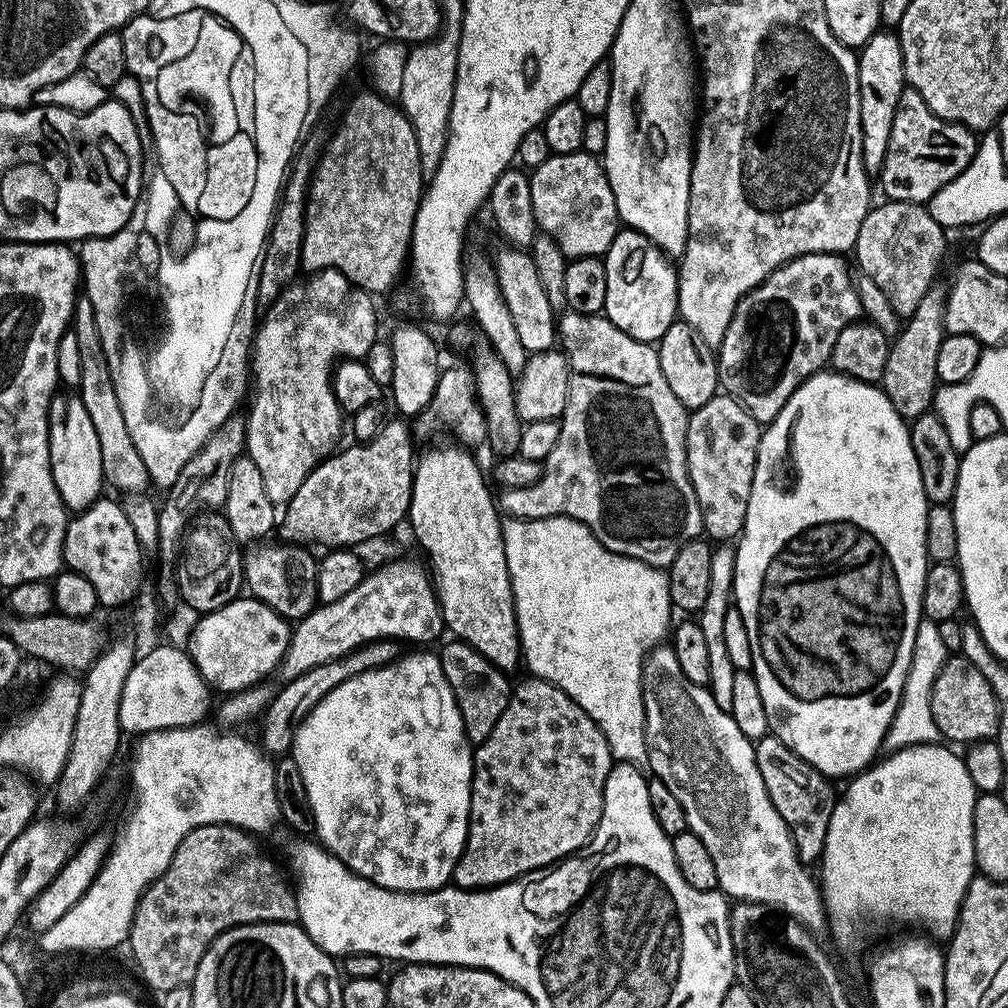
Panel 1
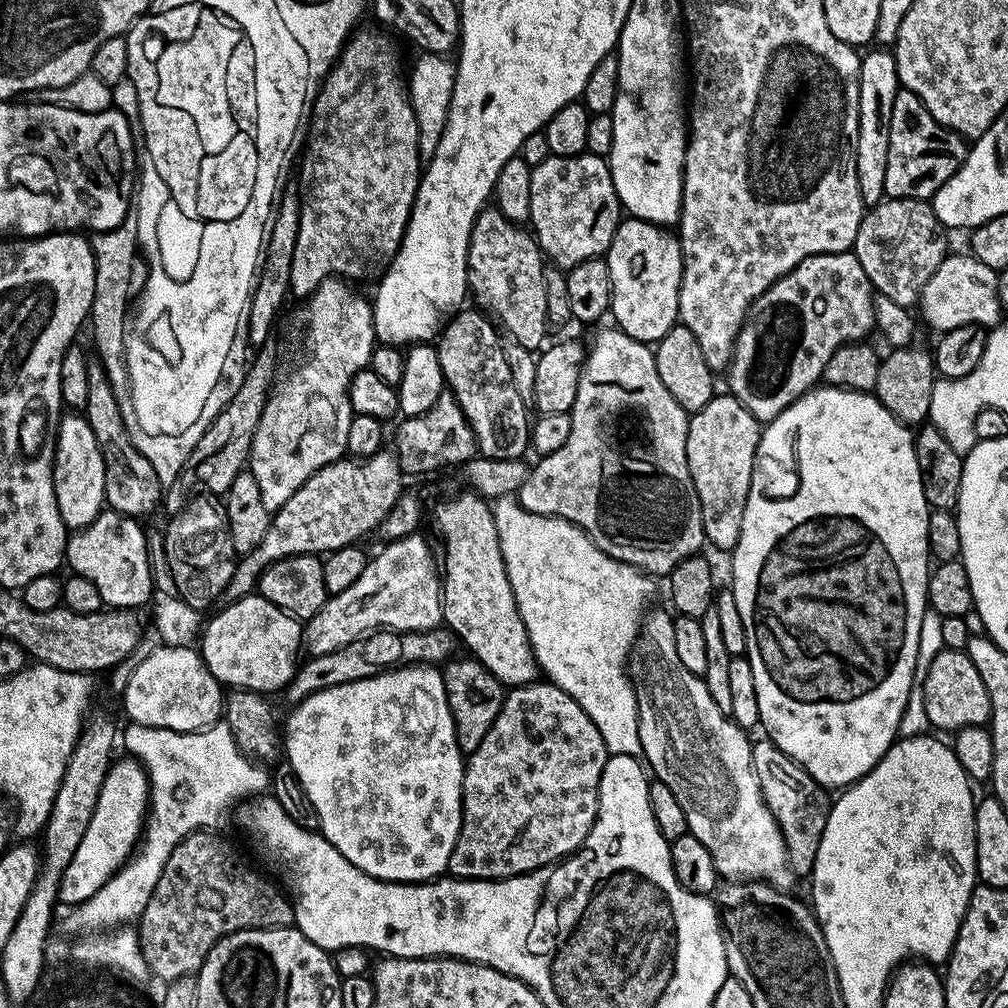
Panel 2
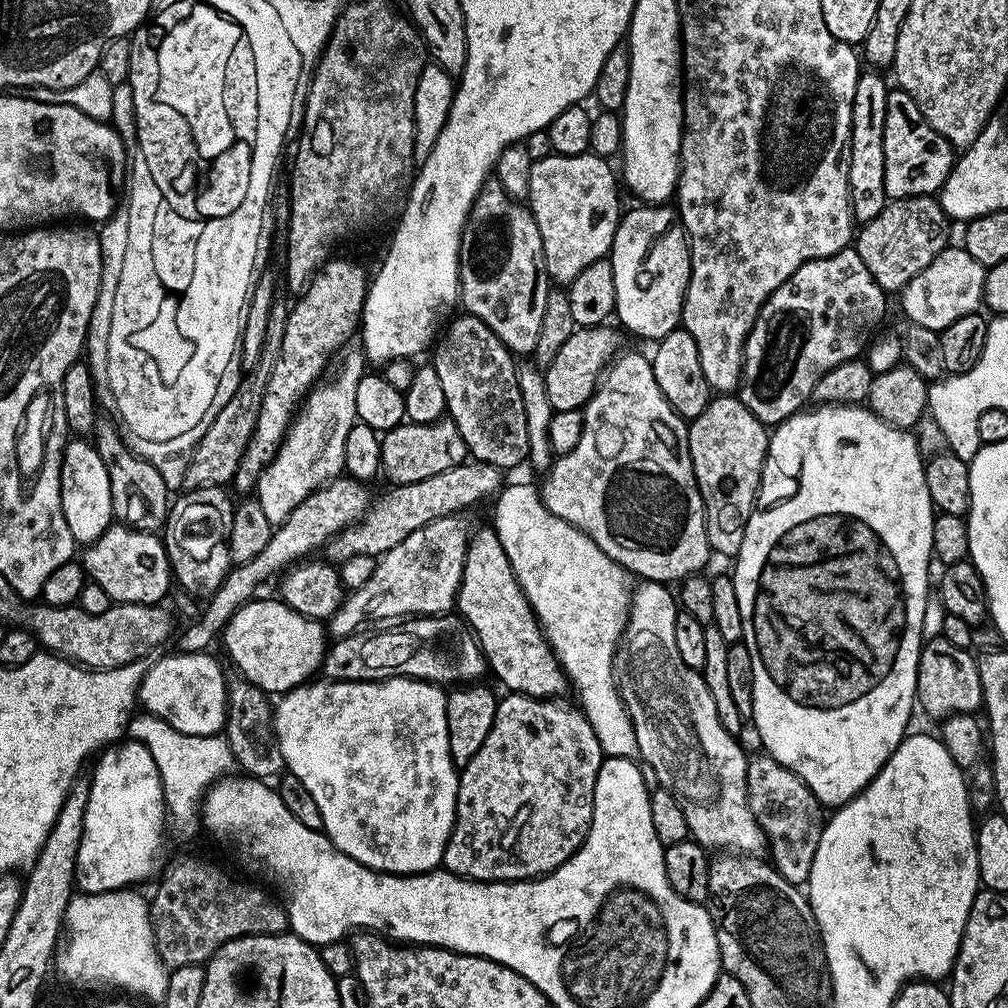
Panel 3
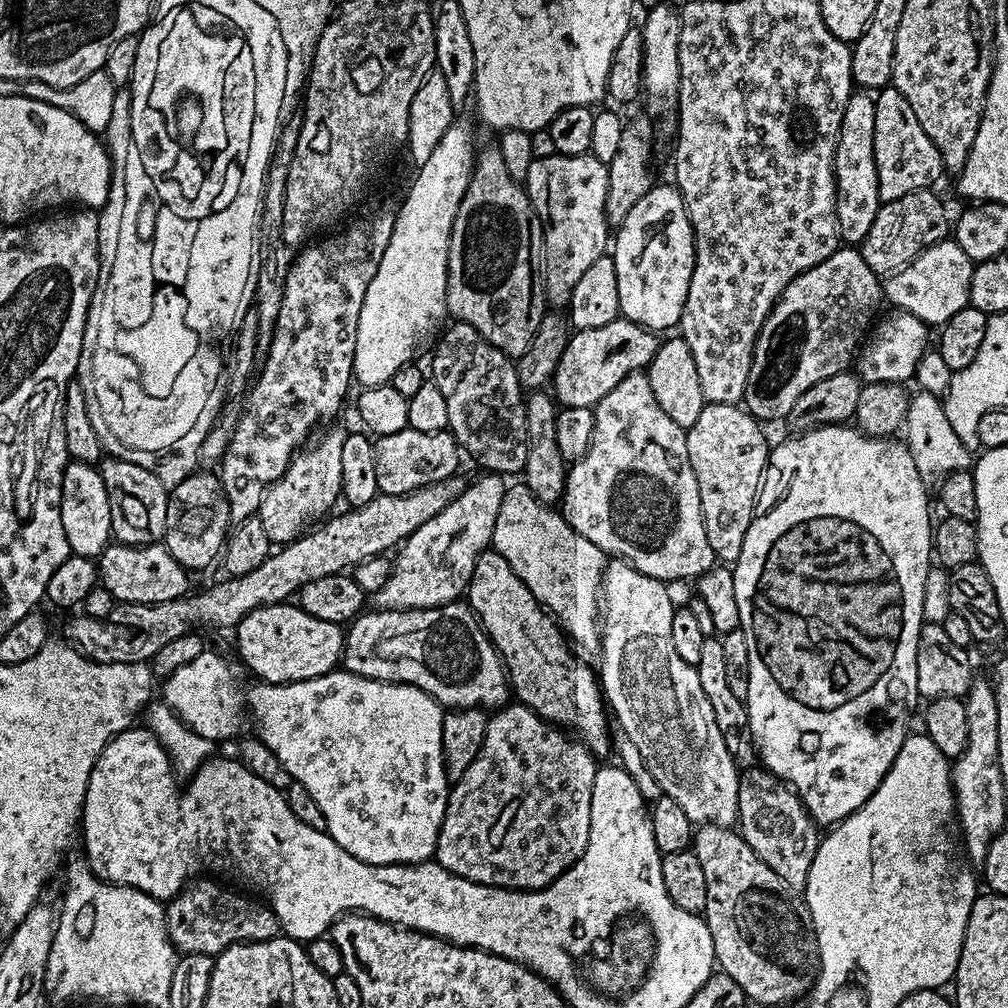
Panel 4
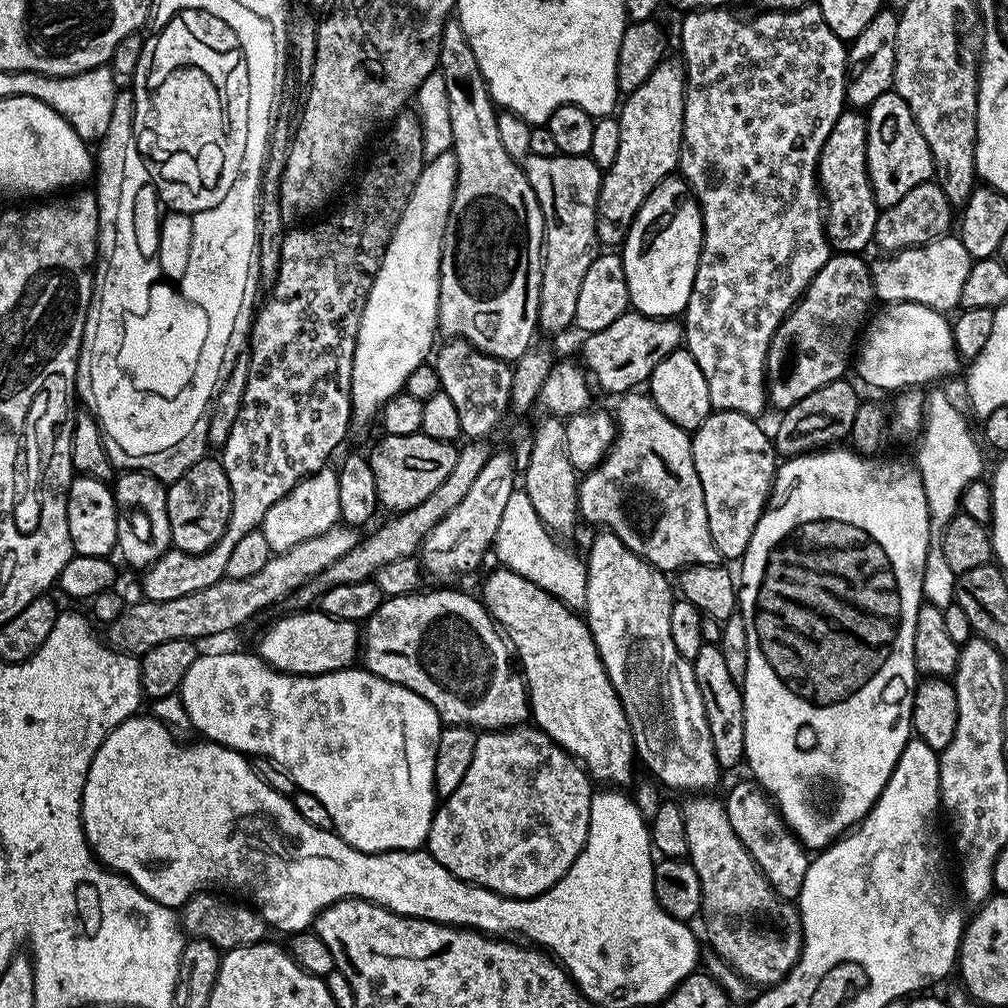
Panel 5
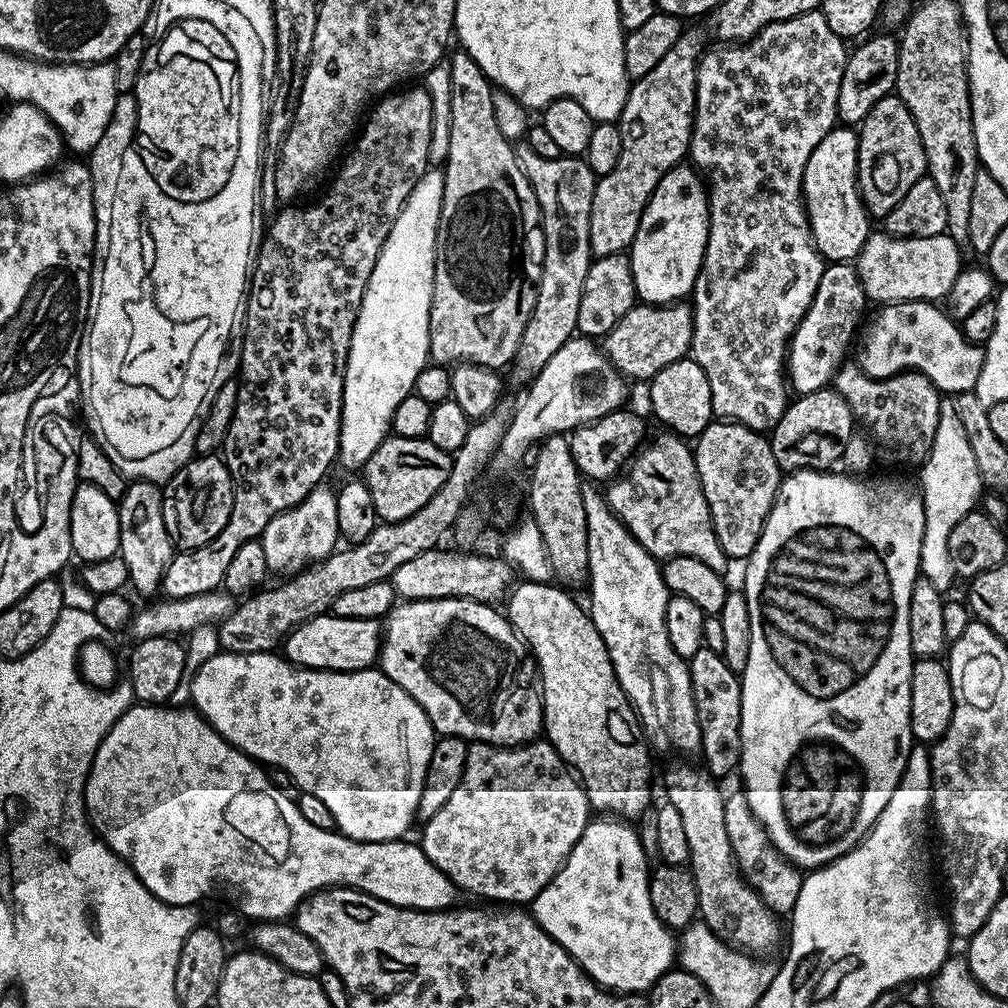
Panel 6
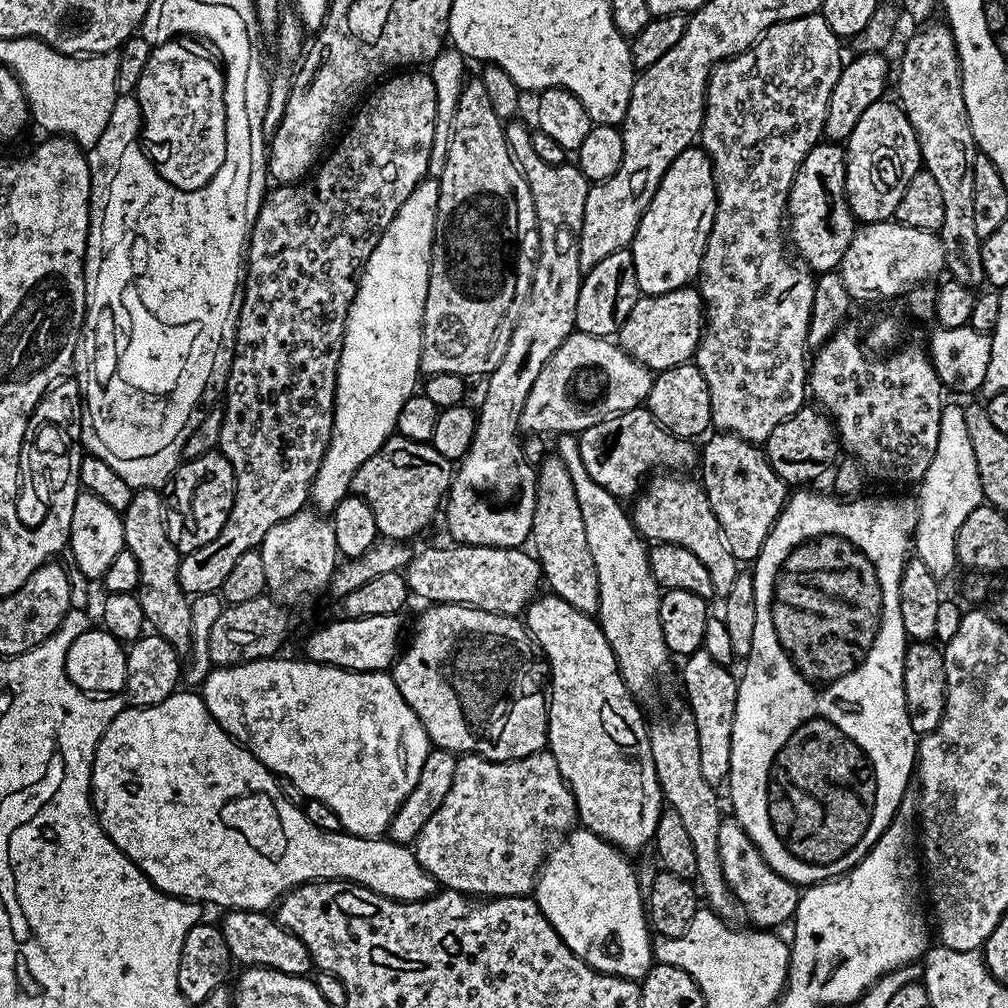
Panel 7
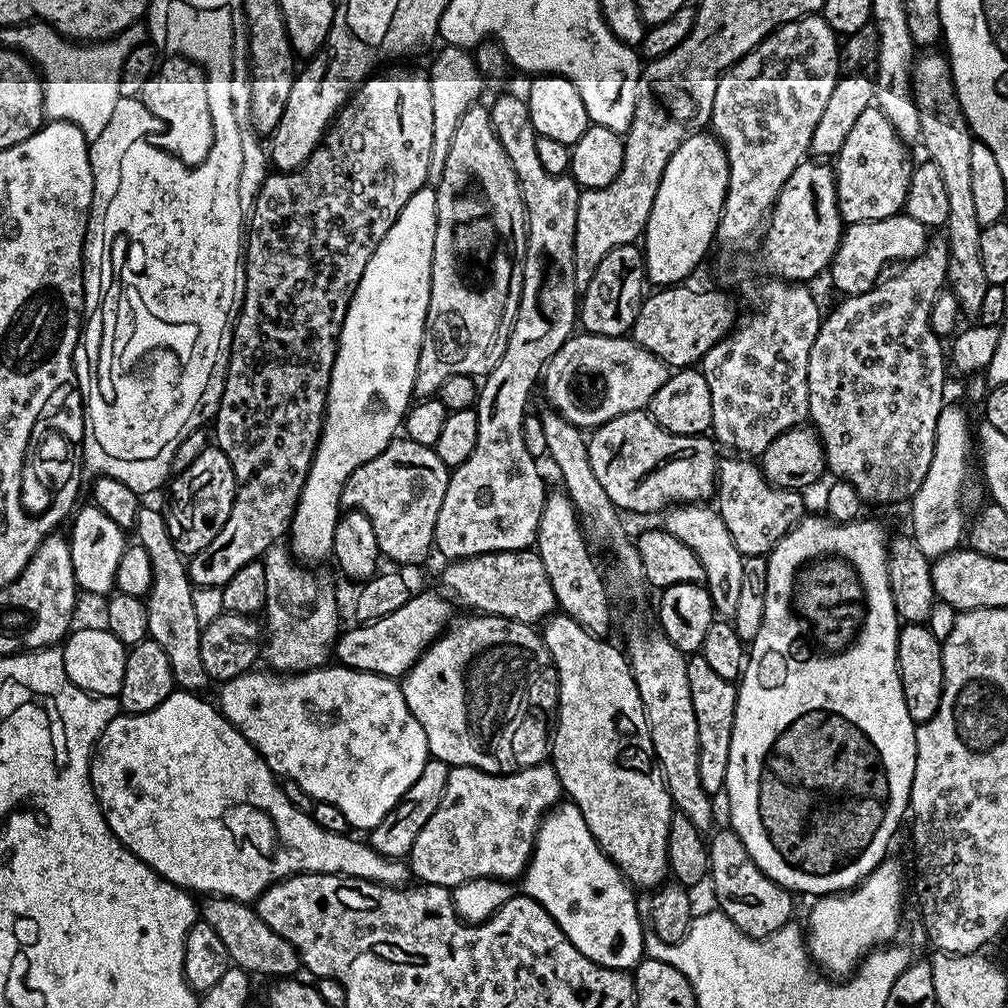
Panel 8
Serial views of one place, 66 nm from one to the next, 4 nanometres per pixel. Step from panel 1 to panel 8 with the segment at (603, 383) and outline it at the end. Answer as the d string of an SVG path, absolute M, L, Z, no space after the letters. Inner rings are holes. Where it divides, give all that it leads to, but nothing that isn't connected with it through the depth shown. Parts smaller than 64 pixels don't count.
M704 502L681 504L669 507L663 513L662 519L665 532L674 534L678 542L686 542L686 546L690 546L694 554L698 554L698 562L702 562L704 584L712 599L713 609L724 618L735 616L739 592L742 590L744 555L738 550L738 546L734 546L734 538L730 538L730 530L726 530L726 522L722 522L719 511Z

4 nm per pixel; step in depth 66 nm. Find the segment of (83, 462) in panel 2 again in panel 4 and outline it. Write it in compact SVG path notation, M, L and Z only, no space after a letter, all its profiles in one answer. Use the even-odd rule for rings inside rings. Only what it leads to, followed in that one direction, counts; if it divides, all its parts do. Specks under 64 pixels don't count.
M69 462L64 467L60 513L69 553L73 556L99 557L113 539L108 487L106 482L102 482L99 467L81 462Z

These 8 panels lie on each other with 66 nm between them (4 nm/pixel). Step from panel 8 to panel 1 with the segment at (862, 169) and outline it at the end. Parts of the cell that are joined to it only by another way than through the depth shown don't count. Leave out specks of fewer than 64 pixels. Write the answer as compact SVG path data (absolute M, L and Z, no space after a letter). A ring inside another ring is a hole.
M905 87L894 114L894 126L890 126L890 146L886 146L886 162L880 171L878 183L884 187L885 197L888 200L927 202L939 188L958 178L958 174L962 174L962 170L970 166L970 162L976 157L977 147L977 133L961 124L938 118L938 114L934 114L934 110L926 106L922 94L918 94L910 87Z

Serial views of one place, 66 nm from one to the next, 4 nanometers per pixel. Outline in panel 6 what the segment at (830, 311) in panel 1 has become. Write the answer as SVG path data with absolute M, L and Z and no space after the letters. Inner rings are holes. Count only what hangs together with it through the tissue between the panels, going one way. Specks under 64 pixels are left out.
M829 263L822 274L822 282L818 282L818 290L814 294L814 302L810 302L810 310L798 322L791 340L788 341L786 357L786 380L793 393L805 396L819 388L827 388L833 383L837 369L845 361L848 347L853 347L861 327L860 315L864 312L866 297L862 290L860 275L851 263Z

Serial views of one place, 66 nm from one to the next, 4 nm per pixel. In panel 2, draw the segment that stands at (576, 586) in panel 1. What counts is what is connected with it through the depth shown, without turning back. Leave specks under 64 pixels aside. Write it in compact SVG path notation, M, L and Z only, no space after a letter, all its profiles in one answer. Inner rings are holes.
M503 496L495 500L492 513L494 514L494 522L498 526L498 542L502 550L502 558L506 562L506 574L510 578L510 586L514 590L516 605L526 626L528 641L533 654L536 655L539 671L543 675L545 672L548 675L545 677L551 683L557 684L563 692L570 694L570 698L574 698L574 702L578 702L578 706L582 706L582 710L586 710L586 714L592 719L594 726L598 726L598 734L602 734L602 742L606 742L611 755L639 757L642 753L642 738L638 734L636 691L632 689L632 682L628 679L628 656L632 653L632 646L636 643L637 636L640 635L644 617L650 608L648 603L652 600L653 577L641 572L634 564L627 564L614 559L610 554L606 554L580 527L571 524L569 520L563 520L557 516L534 514L530 510L526 510L521 506L516 496Z

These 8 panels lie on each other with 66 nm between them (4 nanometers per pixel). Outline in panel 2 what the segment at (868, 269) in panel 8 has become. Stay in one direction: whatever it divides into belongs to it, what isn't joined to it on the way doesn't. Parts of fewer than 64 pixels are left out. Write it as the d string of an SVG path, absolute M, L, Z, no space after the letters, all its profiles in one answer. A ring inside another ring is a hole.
M949 254L944 257L944 261L938 266L938 270L932 275L930 282L926 282L926 286L920 292L918 309L920 308L921 314L924 315L925 322L930 327L937 328L937 333L940 334L954 330L958 326L970 326L971 324L995 326L1002 319L997 275L997 269L986 266L986 262L982 262L974 255L955 256L955 254Z

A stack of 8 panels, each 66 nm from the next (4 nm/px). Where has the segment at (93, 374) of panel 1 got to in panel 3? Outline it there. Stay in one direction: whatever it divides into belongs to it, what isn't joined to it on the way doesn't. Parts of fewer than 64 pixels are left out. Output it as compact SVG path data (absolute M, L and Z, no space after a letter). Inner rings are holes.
M104 418L97 419L94 443L102 462L106 462L106 474L110 474L110 498L112 499L112 515L127 528L138 532L159 533L168 521L170 507L170 491L162 475L138 454L128 448L121 429Z

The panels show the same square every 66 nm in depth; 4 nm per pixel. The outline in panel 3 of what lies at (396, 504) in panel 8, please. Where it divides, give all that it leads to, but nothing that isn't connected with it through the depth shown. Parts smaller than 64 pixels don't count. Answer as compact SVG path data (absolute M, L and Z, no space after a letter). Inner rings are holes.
M447 418L438 419L433 424L402 423L383 433L380 445L380 466L383 475L388 475L393 485L434 478L434 474L442 474L442 470L450 470L469 459L468 447L466 442L462 442L462 434L458 434L458 426L454 426L454 422Z

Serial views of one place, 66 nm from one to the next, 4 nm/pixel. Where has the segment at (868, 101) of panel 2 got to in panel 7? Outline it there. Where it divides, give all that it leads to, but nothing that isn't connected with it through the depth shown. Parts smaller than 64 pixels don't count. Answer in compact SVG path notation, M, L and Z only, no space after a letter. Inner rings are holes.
M836 142L815 144L810 154L806 154L788 195L786 232L791 247L795 255L818 274L839 267L856 229L856 219L845 193L844 153L845 149Z

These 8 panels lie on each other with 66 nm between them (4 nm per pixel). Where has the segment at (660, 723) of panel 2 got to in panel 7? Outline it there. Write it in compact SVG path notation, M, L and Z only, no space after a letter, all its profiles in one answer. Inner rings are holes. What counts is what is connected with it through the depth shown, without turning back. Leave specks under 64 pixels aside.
M560 434L555 440L555 455L566 462L566 470L570 470L570 478L574 481L574 494L578 494L582 522L586 525L586 543L594 558L594 570L598 570L600 629L614 650L626 686L641 705L647 706L659 694L660 683L668 676L670 659L660 621L662 589L650 570L649 549L637 532L631 515L620 505L623 503L586 474L579 439L572 434Z

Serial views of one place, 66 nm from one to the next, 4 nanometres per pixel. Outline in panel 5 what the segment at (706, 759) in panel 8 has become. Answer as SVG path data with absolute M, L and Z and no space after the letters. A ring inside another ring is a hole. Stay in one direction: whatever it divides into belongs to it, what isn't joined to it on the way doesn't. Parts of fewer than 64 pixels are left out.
M704 644L692 661L694 678L702 694L702 706L706 706L706 722L710 726L710 742L714 742L714 758L718 758L721 769L736 768L745 763L746 714L744 713L744 693L741 685L730 678L726 658L719 644Z

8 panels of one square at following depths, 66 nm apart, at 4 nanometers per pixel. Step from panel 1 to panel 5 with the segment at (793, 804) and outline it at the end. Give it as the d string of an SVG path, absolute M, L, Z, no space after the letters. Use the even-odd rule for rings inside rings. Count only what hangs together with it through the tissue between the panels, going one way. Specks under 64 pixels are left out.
M745 778L729 790L724 800L724 808L728 811L730 826L734 826L734 834L738 834L742 846L746 846L772 889L784 900L799 901L802 882L806 882L810 856L804 845L786 827L768 793L755 780Z

